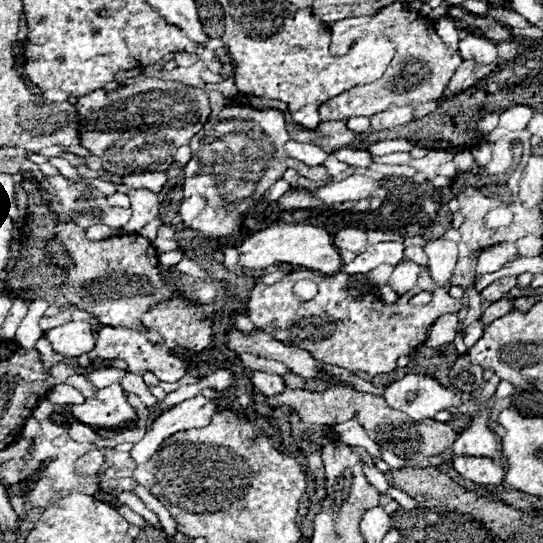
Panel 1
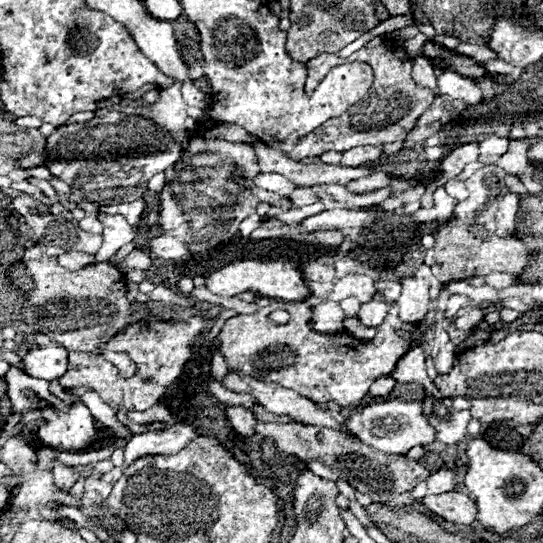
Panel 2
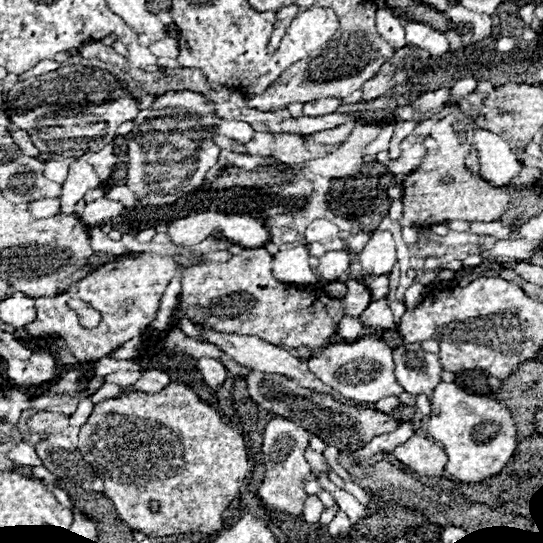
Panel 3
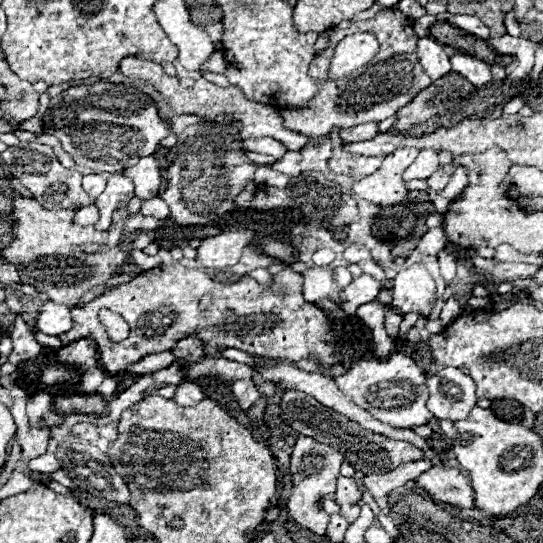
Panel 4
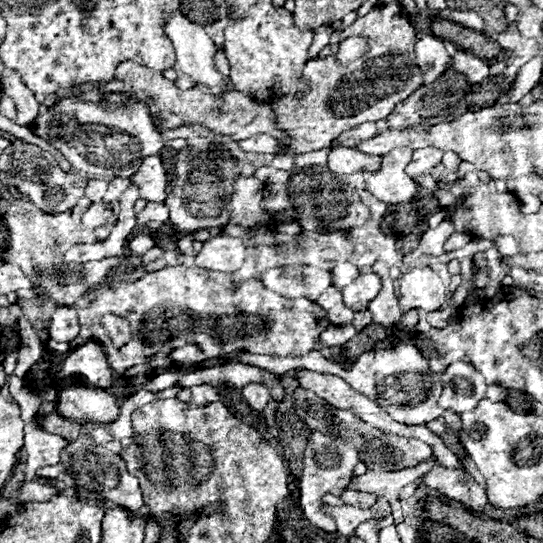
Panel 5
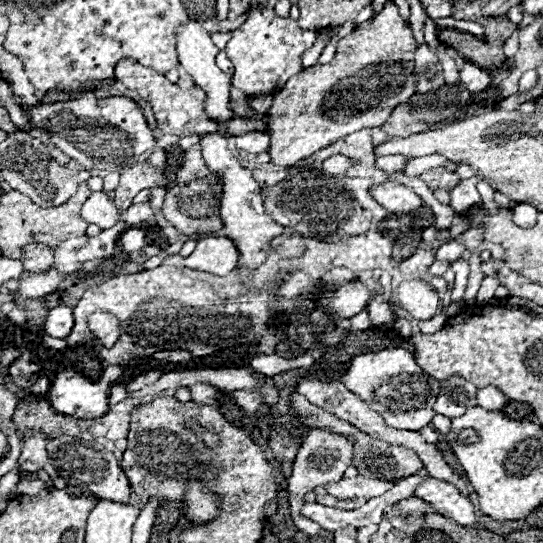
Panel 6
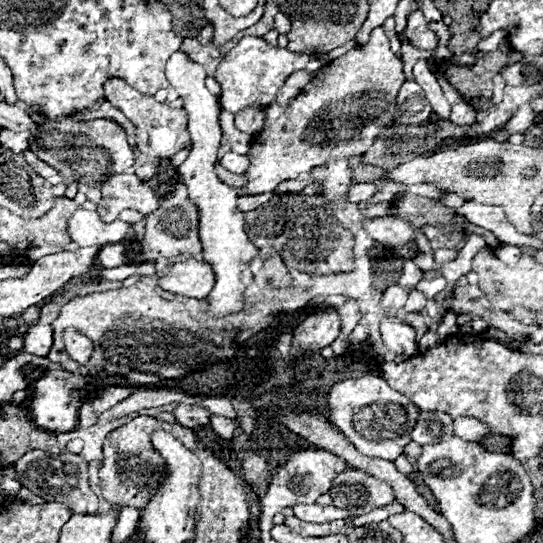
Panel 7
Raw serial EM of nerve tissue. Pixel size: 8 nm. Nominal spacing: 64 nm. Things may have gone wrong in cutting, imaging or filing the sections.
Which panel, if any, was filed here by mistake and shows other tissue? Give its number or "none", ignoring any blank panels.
none

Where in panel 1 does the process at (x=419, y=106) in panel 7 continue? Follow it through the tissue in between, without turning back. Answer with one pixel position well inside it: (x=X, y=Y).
(x=447, y=29)

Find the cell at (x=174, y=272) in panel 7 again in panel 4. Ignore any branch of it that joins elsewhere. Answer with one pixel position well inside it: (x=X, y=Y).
(x=218, y=253)

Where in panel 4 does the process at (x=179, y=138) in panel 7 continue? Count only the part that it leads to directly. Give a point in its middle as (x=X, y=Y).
(x=225, y=107)

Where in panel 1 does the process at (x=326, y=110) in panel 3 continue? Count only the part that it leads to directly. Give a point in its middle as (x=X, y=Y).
(x=392, y=118)

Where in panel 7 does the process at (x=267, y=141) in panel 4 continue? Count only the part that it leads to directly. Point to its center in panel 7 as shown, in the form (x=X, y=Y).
(x=237, y=163)

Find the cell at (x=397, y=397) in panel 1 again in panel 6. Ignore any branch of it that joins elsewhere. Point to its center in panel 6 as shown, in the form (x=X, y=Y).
(x=391, y=382)

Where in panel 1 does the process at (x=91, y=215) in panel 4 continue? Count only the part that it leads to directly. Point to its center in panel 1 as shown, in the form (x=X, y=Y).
(x=97, y=233)

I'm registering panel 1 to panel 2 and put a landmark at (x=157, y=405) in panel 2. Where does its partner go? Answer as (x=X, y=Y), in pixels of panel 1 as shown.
(x=187, y=376)

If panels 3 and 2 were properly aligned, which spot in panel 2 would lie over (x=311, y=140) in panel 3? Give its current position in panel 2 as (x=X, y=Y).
(x=346, y=193)

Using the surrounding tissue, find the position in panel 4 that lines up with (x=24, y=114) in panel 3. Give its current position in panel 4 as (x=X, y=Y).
(x=64, y=124)

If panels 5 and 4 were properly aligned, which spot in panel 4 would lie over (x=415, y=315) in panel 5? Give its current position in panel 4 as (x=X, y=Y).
(x=409, y=320)

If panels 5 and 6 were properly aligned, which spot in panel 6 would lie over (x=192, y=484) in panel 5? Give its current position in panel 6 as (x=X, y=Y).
(x=181, y=483)

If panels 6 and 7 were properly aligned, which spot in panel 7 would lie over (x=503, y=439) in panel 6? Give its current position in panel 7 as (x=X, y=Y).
(x=476, y=470)

